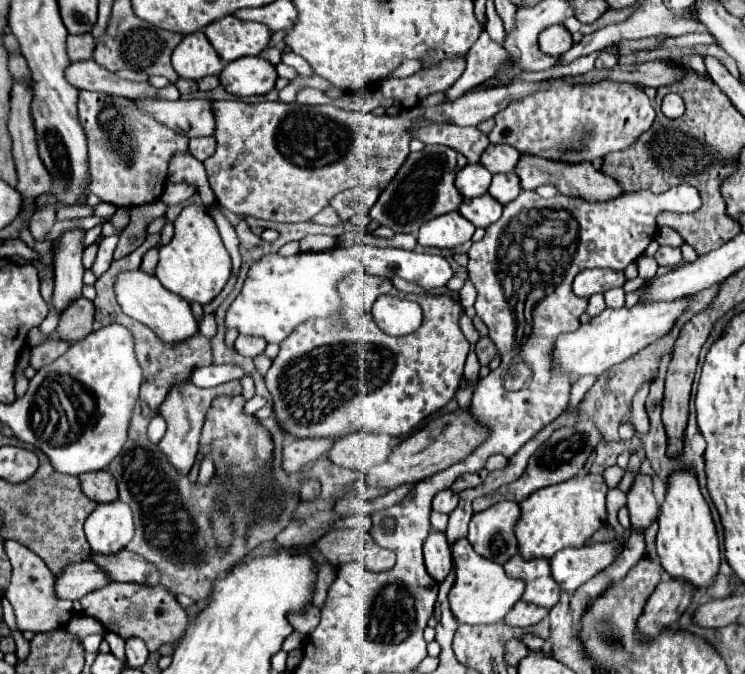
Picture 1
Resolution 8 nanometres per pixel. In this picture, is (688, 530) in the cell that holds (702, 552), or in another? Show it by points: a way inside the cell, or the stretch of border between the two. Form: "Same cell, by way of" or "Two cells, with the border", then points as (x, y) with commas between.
Same cell, by way of (701, 553)

